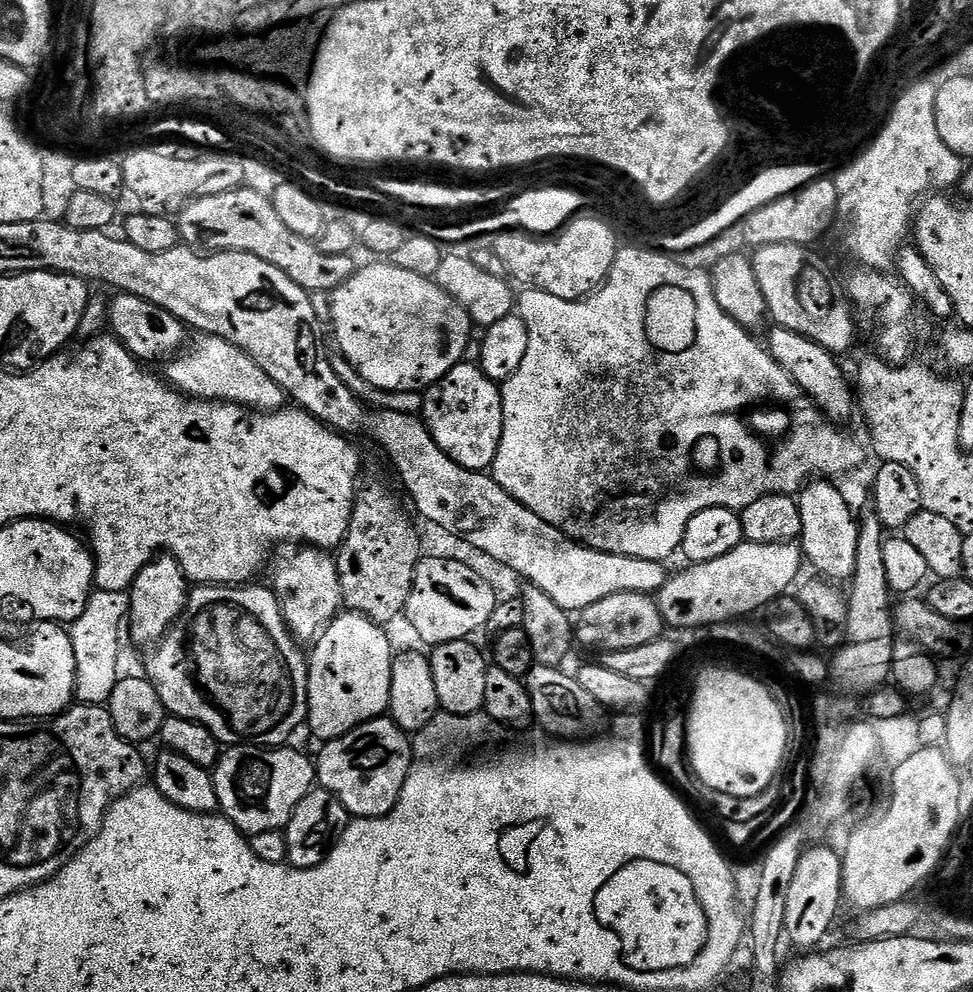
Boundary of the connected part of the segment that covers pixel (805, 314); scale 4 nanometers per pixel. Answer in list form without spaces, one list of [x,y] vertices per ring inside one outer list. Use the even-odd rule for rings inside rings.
[[[775,244],[755,249],[751,261],[765,295],[767,315],[776,319],[773,321],[779,327],[818,342],[828,352],[848,352],[856,340],[856,324],[848,317],[849,301],[836,293],[823,262],[812,251],[803,244]]]

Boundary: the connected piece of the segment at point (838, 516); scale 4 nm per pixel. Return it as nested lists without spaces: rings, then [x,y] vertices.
[[[816,478],[804,485],[798,493],[802,514],[802,530],[799,545],[804,559],[817,568],[823,579],[833,582],[851,581],[855,573],[859,528],[857,513],[848,505],[848,500],[835,488],[828,478]]]

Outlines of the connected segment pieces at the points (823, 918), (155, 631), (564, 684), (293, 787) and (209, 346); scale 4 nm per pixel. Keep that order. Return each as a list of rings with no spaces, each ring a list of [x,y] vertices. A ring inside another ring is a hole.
[[[805,847],[798,862],[794,878],[791,879],[789,894],[786,897],[786,916],[784,931],[786,940],[800,950],[812,950],[824,940],[824,935],[832,928],[836,920],[836,911],[842,905],[844,879],[841,853],[832,848]]]
[[[167,554],[157,555],[143,568],[134,578],[131,589],[128,592],[128,619],[126,621],[127,631],[132,631],[132,636],[140,644],[155,645],[164,639],[169,628],[179,620],[184,613],[184,608],[188,604],[188,594],[190,591],[190,581],[180,568],[179,562],[174,557]]]
[[[536,664],[529,670],[526,677],[530,702],[532,703],[532,715],[537,725],[545,728],[547,735],[552,738],[559,738],[569,742],[579,741],[581,738],[588,738],[600,724],[602,709],[598,702],[587,690],[577,682],[575,675],[568,676],[559,667],[548,668],[544,664]]]
[[[238,744],[225,747],[220,753],[220,761],[212,772],[219,811],[249,837],[262,834],[262,830],[287,829],[298,802],[317,783],[313,757],[288,747],[292,746]]]
[[[200,334],[195,338],[196,341],[191,341],[192,349],[190,344],[183,354],[167,361],[166,379],[176,391],[194,400],[226,400],[229,404],[243,404],[262,412],[274,412],[285,407],[284,391],[241,348],[217,336]]]

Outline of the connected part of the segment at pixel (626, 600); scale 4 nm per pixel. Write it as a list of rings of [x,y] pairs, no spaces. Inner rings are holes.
[[[610,594],[610,598],[602,598],[602,602],[594,602],[594,606],[586,606],[579,613],[574,624],[574,636],[588,648],[600,648],[601,653],[614,650],[630,650],[634,646],[642,646],[642,642],[661,639],[666,625],[660,616],[660,608],[655,599],[642,594]]]

